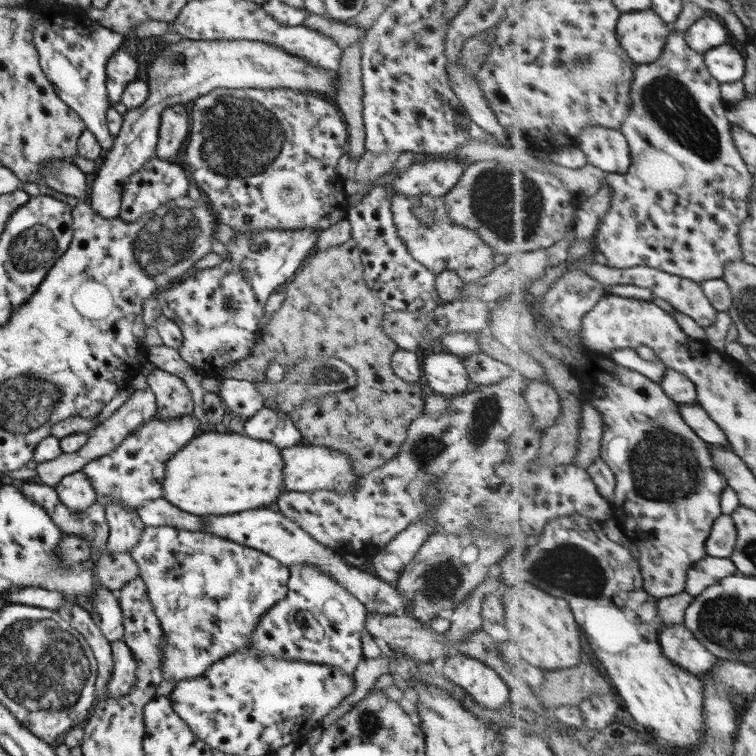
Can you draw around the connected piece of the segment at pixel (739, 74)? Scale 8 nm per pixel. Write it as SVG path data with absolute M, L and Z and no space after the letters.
M729 44L707 51L704 59L712 75L722 84L736 83L747 74L746 56Z

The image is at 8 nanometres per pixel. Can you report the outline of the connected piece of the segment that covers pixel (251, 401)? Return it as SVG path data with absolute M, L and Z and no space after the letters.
M218 378L218 396L226 412L236 412L249 418L264 406L262 396L251 381Z

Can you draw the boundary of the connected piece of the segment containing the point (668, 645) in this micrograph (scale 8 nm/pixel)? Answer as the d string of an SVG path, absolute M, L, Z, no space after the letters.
M673 624L660 634L660 643L665 656L681 668L700 676L721 658L709 652L704 644L687 628L685 624Z

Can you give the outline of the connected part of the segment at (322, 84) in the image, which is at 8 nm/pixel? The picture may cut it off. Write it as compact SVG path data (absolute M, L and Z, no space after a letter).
M189 40L168 42L159 50L147 66L144 80L149 96L137 108L127 109L122 115L119 132L112 140L112 147L98 161L97 171L88 190L89 206L101 218L118 216L121 189L125 179L145 162L155 156L155 145L161 113L173 105L187 106L193 100L207 95L215 88L273 89L289 88L332 100L335 82L331 70L322 70L291 56L284 50L256 40Z

